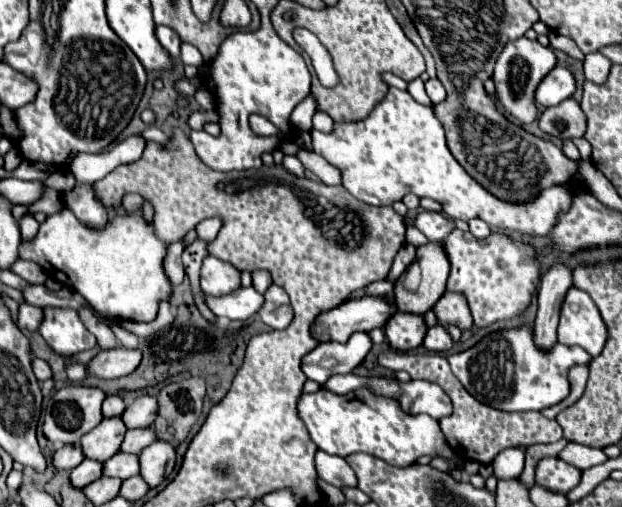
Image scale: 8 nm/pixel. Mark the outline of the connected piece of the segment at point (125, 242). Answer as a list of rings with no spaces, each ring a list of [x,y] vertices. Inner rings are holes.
[[[62,208],[60,212],[50,214],[42,224],[38,234],[32,240],[22,240],[18,256],[22,260],[32,260],[40,264],[42,268],[58,268],[58,272],[64,272],[68,276],[70,286],[80,292],[86,302],[100,314],[110,318],[124,318],[134,322],[152,322],[158,316],[158,304],[164,300],[170,300],[172,296],[172,284],[164,272],[164,258],[168,252],[168,244],[164,244],[150,222],[144,220],[142,208],[132,214],[116,214],[114,220],[106,222],[102,228],[90,228],[82,224],[68,208]]]

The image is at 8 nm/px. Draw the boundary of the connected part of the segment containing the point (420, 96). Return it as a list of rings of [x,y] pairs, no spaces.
[[[420,78],[408,82],[408,92],[412,94],[412,98],[414,98],[416,102],[422,102],[422,104],[430,106],[430,98],[426,96],[426,92],[424,92],[424,82],[422,82]]]

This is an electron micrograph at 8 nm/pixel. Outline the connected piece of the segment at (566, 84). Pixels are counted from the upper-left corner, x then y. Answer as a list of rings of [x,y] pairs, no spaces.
[[[554,66],[550,74],[544,76],[544,80],[536,88],[536,102],[540,106],[556,106],[562,100],[570,98],[576,90],[574,76],[564,66]]]

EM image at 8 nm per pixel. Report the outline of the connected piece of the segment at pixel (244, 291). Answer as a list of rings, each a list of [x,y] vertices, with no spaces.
[[[252,286],[250,288],[238,288],[226,296],[210,296],[204,294],[204,304],[210,308],[210,312],[218,318],[228,320],[250,320],[262,306],[264,296],[258,294]]]

